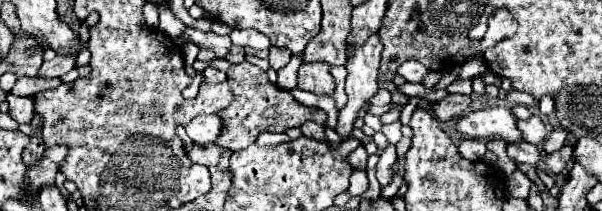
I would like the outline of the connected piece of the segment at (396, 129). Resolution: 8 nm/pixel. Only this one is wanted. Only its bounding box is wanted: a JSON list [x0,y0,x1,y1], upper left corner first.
[381,119,402,144]

